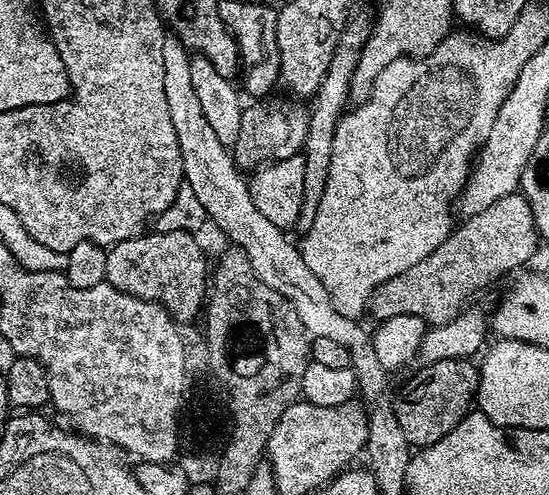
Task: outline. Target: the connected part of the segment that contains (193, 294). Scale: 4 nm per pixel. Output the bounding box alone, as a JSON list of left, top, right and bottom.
[104,231,210,323]

